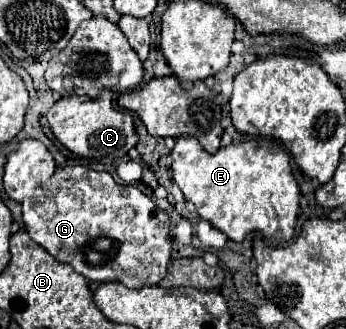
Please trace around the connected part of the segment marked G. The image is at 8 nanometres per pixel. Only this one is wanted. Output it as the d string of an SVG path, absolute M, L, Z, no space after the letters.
M86 166L56 168L52 178L42 180L30 196L19 202L26 232L42 248L46 248L58 262L70 264L78 274L94 282L122 282L128 288L156 286L170 264L172 238L170 218L136 186L118 184L108 172L96 172Z

